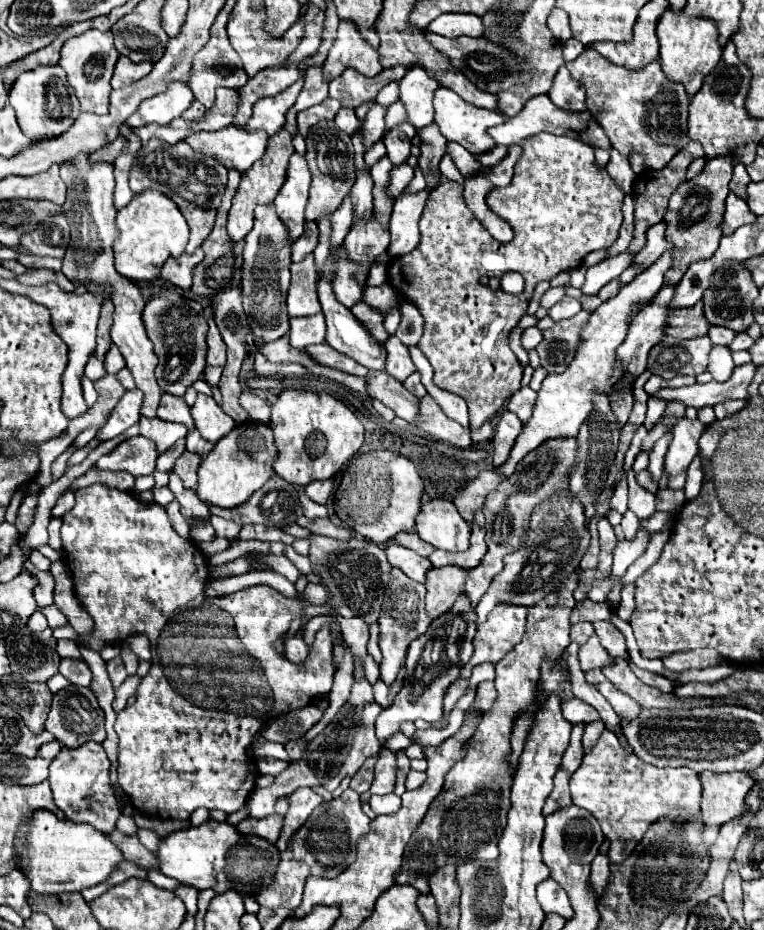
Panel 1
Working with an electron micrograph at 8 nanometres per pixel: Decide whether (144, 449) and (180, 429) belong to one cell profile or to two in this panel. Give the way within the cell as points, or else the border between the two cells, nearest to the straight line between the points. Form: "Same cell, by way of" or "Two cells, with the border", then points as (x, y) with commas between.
Two cells, with the border (140, 435), (145, 436), (147, 439), (153, 440), (156, 443), (159, 453)

